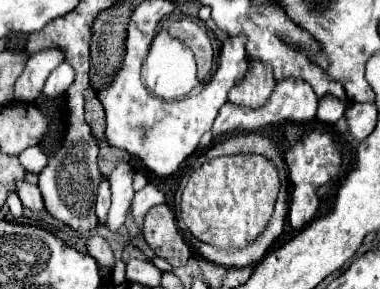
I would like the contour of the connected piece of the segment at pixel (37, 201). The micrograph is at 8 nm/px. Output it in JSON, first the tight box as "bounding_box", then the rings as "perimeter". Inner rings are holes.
{"bounding_box":[17,180,43,212],"perimeter":[[[27,180],[23,184],[17,184],[17,196],[21,198],[23,206],[33,210],[33,212],[39,212],[43,210],[43,198],[41,198],[41,192],[37,186],[29,184]]]}

